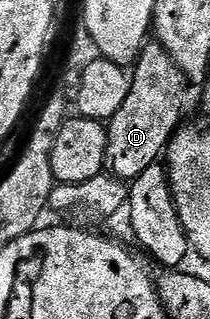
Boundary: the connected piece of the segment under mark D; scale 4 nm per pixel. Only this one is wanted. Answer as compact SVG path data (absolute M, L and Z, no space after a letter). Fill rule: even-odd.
M148 42L133 65L130 81L128 97L106 125L105 168L111 176L124 182L133 181L137 174L149 170L171 143L183 116L185 77L162 44Z

